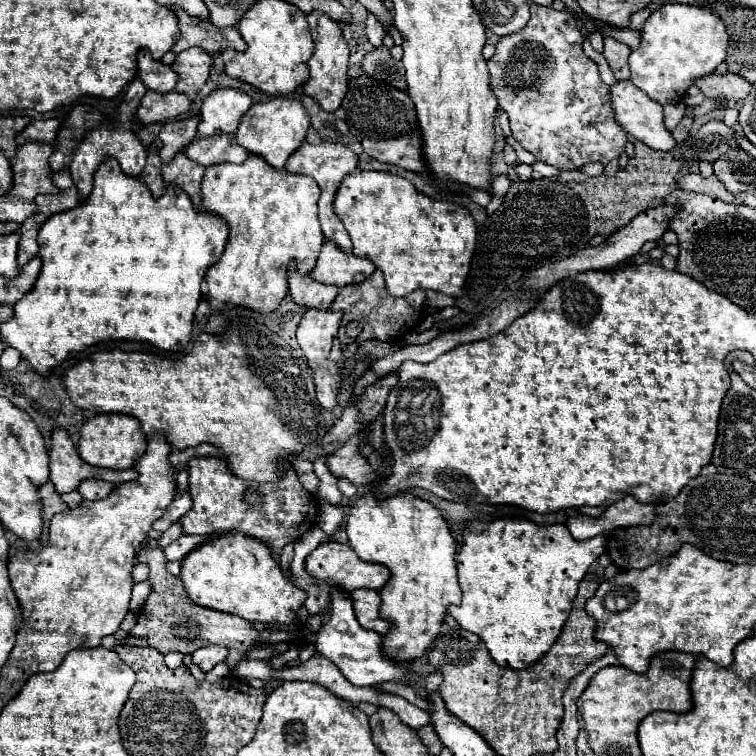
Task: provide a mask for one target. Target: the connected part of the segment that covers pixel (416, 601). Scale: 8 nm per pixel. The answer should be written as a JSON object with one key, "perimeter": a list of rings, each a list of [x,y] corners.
{"perimeter":[[[377,482],[371,484],[365,496],[359,498],[349,508],[345,530],[349,536],[349,546],[355,550],[355,554],[361,560],[383,564],[391,572],[389,582],[379,590],[379,596],[381,596],[379,618],[393,624],[391,630],[383,636],[383,654],[397,664],[409,664],[415,658],[423,656],[425,650],[433,644],[433,640],[441,634],[441,624],[447,616],[447,606],[461,602],[461,590],[459,590],[457,566],[455,566],[457,544],[449,530],[449,524],[431,502],[419,500],[417,496],[409,492],[403,492],[403,494],[397,494],[395,498],[387,498],[379,502],[371,492],[375,486]]]}

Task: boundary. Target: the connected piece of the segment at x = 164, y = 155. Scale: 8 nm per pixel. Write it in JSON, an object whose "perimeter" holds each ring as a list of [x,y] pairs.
{"perimeter":[[[187,118],[187,120],[173,120],[167,122],[159,134],[161,142],[163,142],[163,150],[161,150],[161,162],[167,164],[171,162],[171,158],[175,158],[177,152],[183,152],[197,136],[197,124],[199,118]]]}

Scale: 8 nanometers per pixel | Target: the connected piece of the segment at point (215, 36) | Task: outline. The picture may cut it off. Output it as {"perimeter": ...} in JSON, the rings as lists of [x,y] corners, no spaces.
{"perimeter":[[[175,8],[175,14],[179,20],[179,30],[181,30],[177,44],[171,48],[175,54],[179,54],[187,48],[193,48],[193,46],[203,48],[207,54],[217,54],[217,52],[223,52],[225,48],[231,48],[237,52],[247,50],[237,28],[235,30],[219,30],[209,20],[203,22],[199,18],[189,16],[183,8]]]}

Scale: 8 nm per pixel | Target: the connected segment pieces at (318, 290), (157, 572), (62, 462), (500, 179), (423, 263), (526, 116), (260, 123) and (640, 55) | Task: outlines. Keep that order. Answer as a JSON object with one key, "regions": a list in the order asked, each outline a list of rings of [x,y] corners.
{"regions":[[[[291,262],[287,270],[287,282],[289,282],[289,292],[291,298],[295,300],[297,306],[303,308],[317,308],[317,310],[329,310],[331,302],[337,296],[337,286],[323,286],[315,282],[309,274],[299,276],[295,270],[295,262]]],[[[143,546],[143,548],[139,548],[137,560],[151,568],[149,580],[151,580],[153,590],[151,590],[147,602],[137,612],[137,624],[131,628],[129,636],[147,640],[147,644],[151,648],[159,650],[161,654],[169,654],[169,652],[193,654],[197,648],[203,648],[209,644],[227,646],[229,654],[227,654],[225,664],[231,674],[235,672],[239,662],[247,660],[247,652],[251,648],[267,646],[267,640],[261,638],[261,634],[255,630],[255,626],[251,622],[247,622],[239,616],[231,616],[227,612],[217,612],[217,610],[209,610],[209,608],[193,604],[183,588],[183,582],[165,570],[165,558],[163,558],[161,548]]],[[[57,428],[51,436],[51,452],[49,452],[49,468],[51,468],[51,482],[59,494],[77,490],[77,486],[87,478],[99,478],[113,484],[123,484],[137,478],[137,470],[109,470],[109,468],[95,468],[81,460],[77,454],[73,438],[63,430]]],[[[499,174],[499,176],[495,176],[495,180],[493,180],[493,186],[495,186],[495,198],[491,200],[491,204],[501,204],[503,194],[509,190],[511,182],[513,182],[513,180],[509,178],[509,174]]],[[[355,172],[343,178],[333,210],[351,236],[353,254],[369,258],[383,272],[391,296],[407,296],[417,288],[455,298],[463,295],[477,244],[475,220],[465,208],[431,200],[389,172]]],[[[531,4],[531,20],[515,34],[502,37],[495,56],[487,62],[491,72],[491,88],[499,100],[499,108],[509,114],[511,132],[517,142],[539,162],[559,170],[579,170],[589,162],[609,164],[617,160],[627,142],[627,134],[615,120],[609,86],[603,84],[597,64],[583,54],[583,34],[569,10],[557,12],[551,6]]],[[[277,96],[267,102],[253,104],[251,110],[247,110],[247,114],[243,116],[239,130],[235,132],[235,138],[237,138],[239,146],[243,146],[247,152],[261,156],[267,164],[281,170],[285,166],[287,158],[303,144],[309,126],[311,126],[309,116],[299,100],[289,100],[289,98]]],[[[665,4],[655,10],[641,30],[641,46],[629,56],[631,82],[655,102],[683,98],[695,78],[711,74],[727,54],[729,34],[723,20],[709,8],[695,4]]]]}

